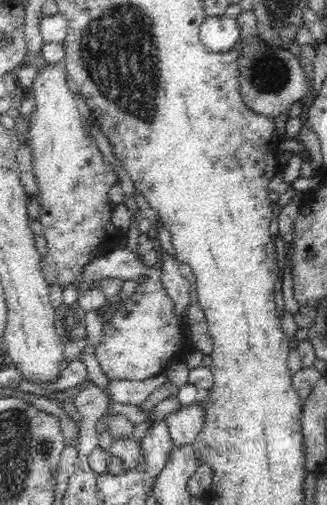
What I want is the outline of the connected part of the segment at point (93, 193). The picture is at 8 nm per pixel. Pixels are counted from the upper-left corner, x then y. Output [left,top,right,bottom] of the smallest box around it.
[27,63,124,288]

